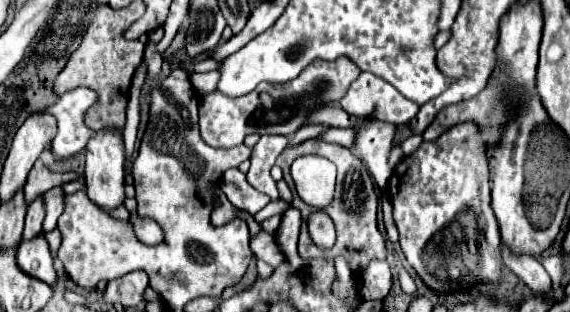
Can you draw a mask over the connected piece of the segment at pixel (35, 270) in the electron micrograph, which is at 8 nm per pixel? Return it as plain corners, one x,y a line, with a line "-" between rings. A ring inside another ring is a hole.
43,231
31,241
21,241
19,251
17,251
17,263
27,275
37,277
51,287
55,285
57,273
53,269
53,257
51,257
49,245
43,237

